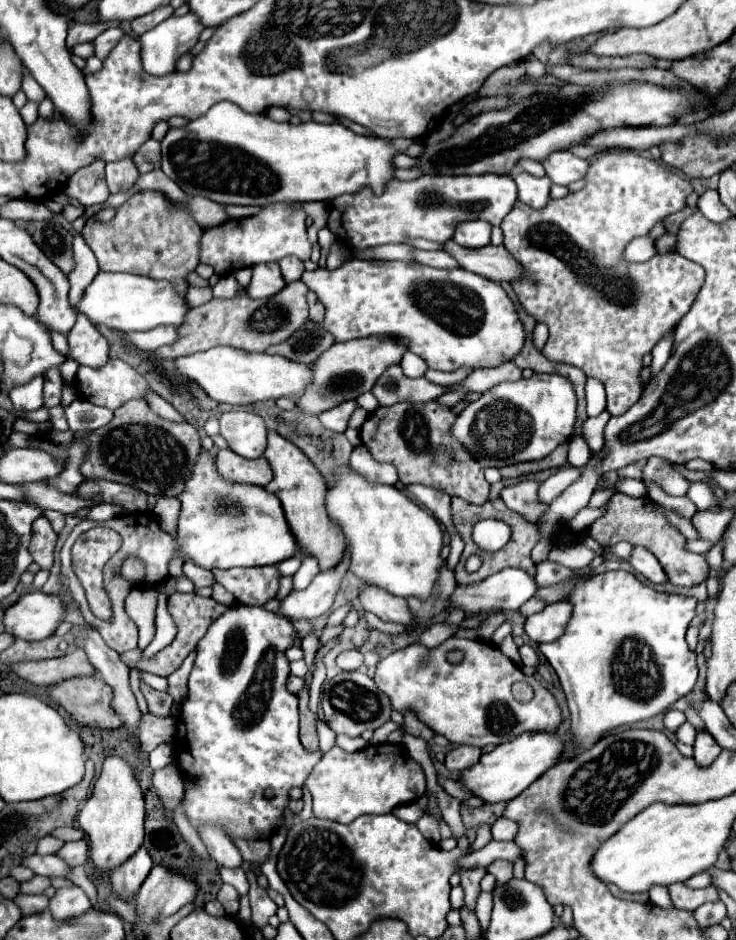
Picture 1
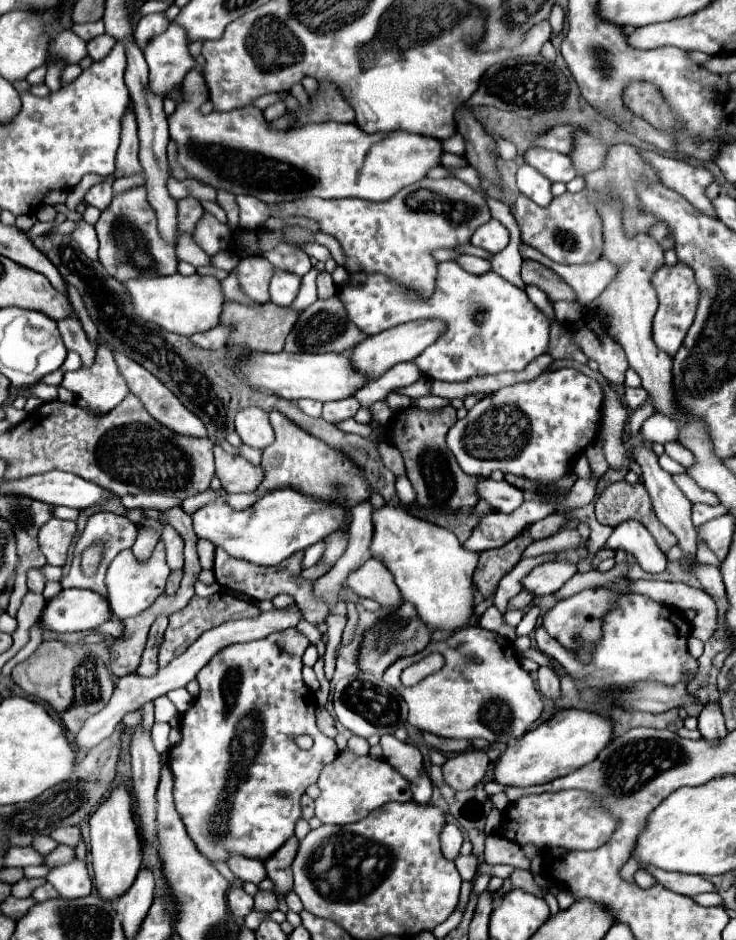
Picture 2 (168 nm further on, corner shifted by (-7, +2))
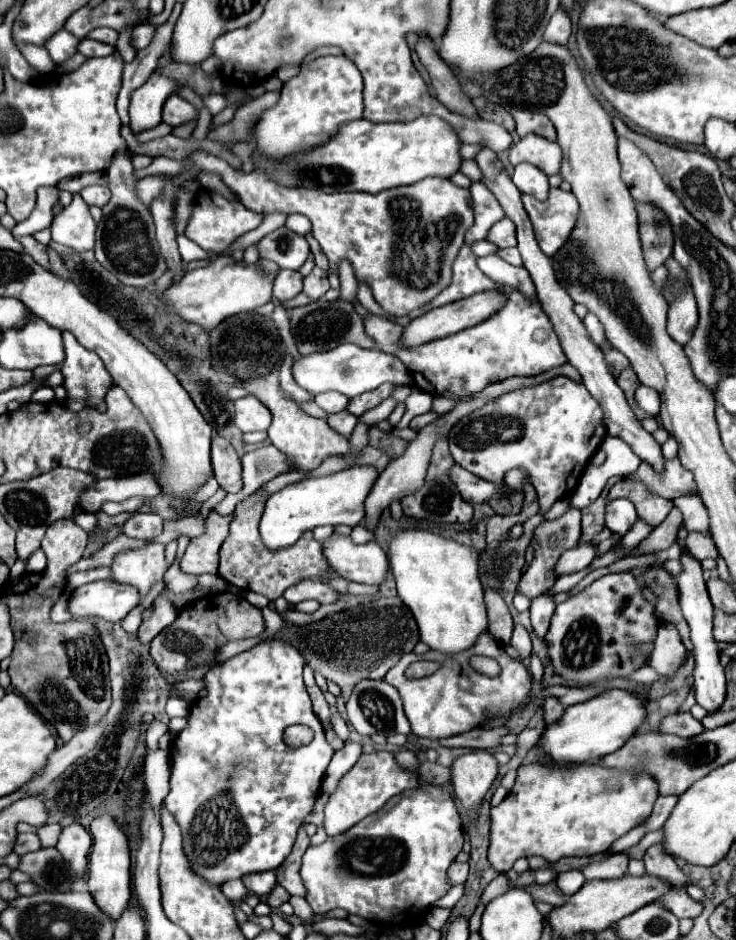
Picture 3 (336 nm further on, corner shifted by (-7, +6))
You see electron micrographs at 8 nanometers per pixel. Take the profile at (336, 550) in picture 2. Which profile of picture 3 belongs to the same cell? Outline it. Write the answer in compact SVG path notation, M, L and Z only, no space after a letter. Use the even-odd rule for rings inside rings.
M357 525L357 527L353 529L353 533L351 533L351 539L353 539L355 543L369 543L369 541L375 539L375 535L373 535L369 529L365 529L363 525Z

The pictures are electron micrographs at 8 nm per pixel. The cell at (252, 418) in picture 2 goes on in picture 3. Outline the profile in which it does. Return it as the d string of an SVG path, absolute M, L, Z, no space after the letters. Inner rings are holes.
M253 395L233 401L235 405L235 425L245 431L267 431L271 425L269 409Z

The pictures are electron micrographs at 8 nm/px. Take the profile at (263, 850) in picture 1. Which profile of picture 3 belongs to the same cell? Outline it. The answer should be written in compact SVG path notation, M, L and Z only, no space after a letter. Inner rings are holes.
M299 827L299 837L295 841L295 847L291 851L291 855L287 857L287 861L275 871L277 873L277 883L281 887L285 887L289 891L289 895L299 895L305 897L307 889L303 885L303 879L299 877L299 869L301 869L301 857L309 847L309 835L305 833L305 827Z

